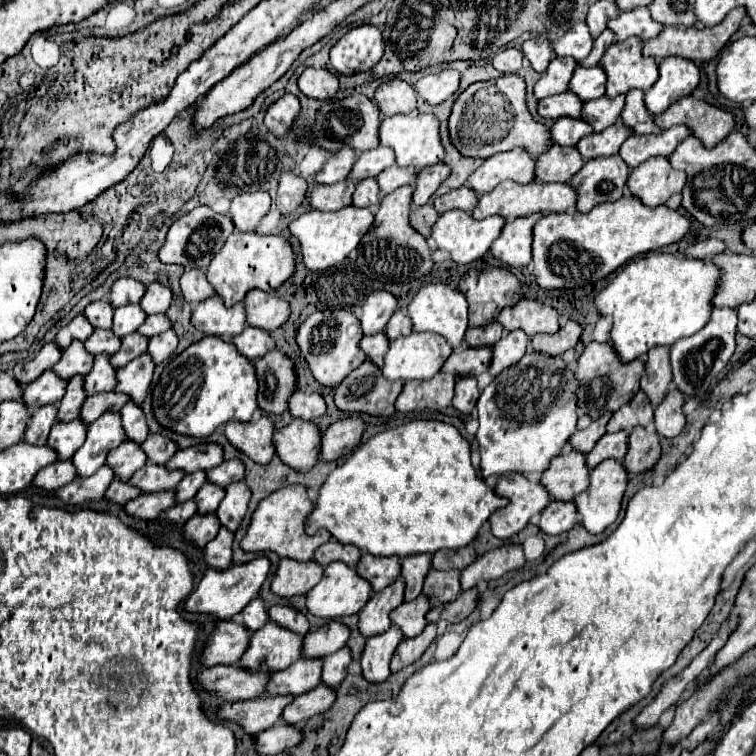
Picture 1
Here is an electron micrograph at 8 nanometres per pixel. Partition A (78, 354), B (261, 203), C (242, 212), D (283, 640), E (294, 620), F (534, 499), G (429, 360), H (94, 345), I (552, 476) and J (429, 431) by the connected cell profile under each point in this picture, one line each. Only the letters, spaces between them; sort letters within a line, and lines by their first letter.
A
B C
D
E
F
G
H
I
J

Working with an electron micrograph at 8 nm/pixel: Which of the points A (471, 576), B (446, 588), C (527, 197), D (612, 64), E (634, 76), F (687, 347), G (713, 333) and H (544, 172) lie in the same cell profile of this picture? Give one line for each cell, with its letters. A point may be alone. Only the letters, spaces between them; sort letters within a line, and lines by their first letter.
A
B
C
D E
F G
H

